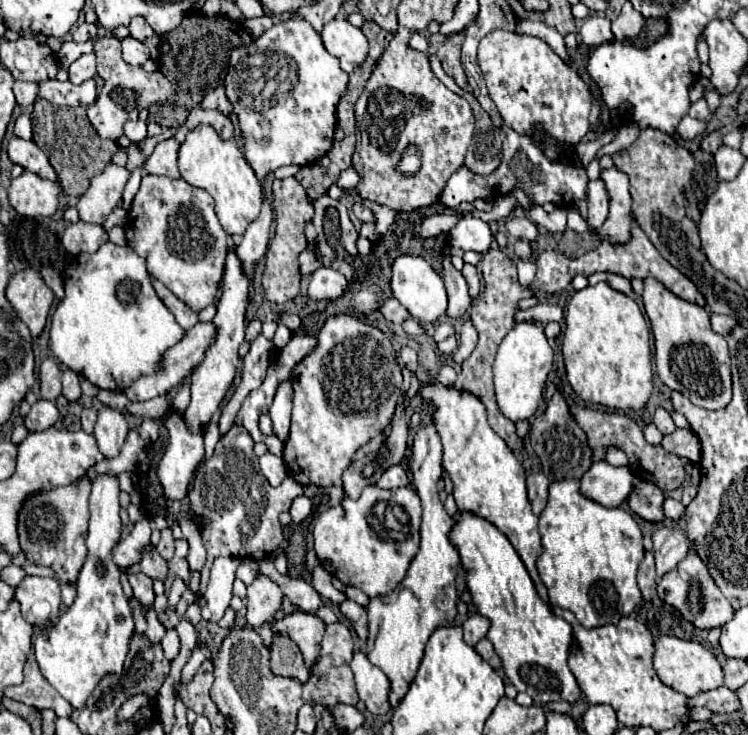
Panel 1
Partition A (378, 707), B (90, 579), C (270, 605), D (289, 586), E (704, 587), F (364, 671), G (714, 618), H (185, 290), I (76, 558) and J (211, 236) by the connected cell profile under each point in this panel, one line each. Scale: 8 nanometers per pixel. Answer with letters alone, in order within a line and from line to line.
A F
B
C
D
E G
H J
I

